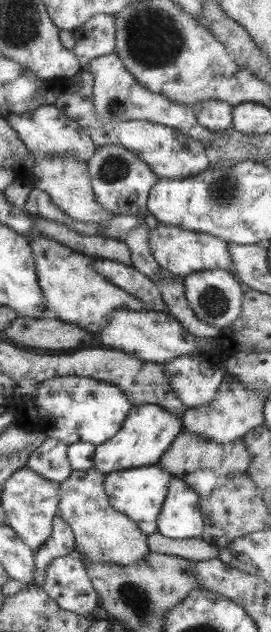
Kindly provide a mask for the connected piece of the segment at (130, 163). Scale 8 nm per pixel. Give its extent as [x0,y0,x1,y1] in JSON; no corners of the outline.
[87,145,158,215]

